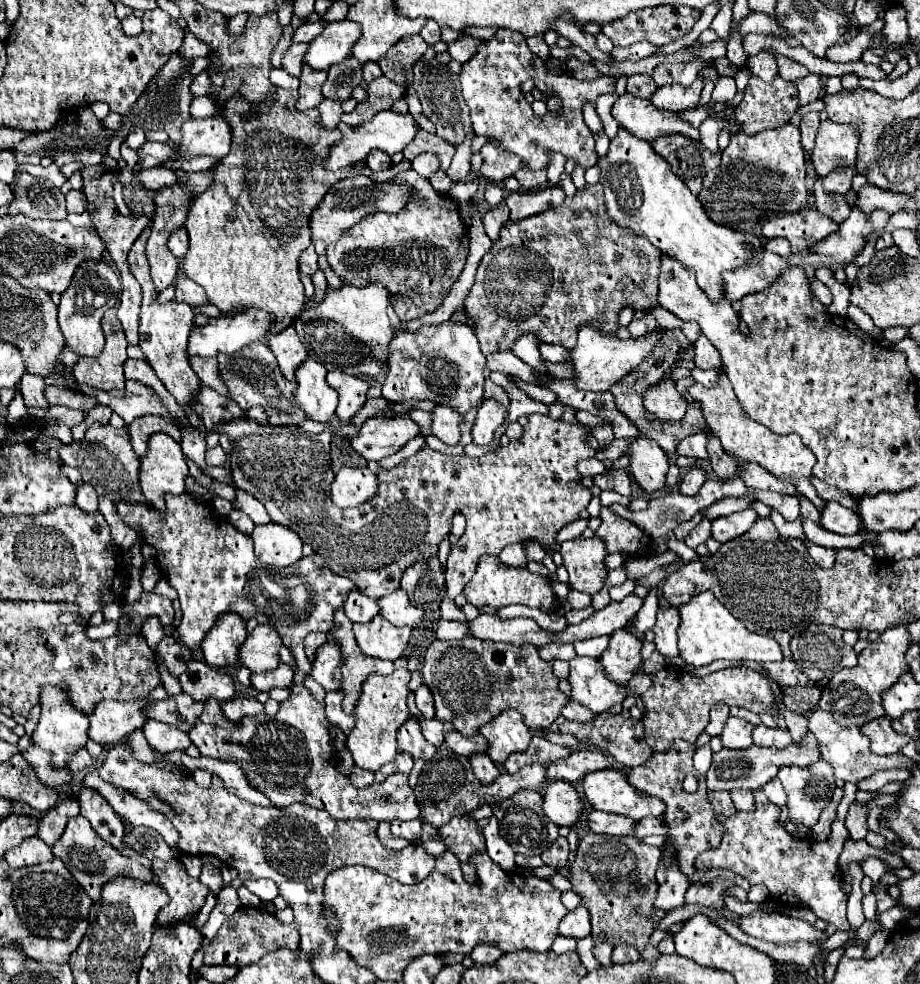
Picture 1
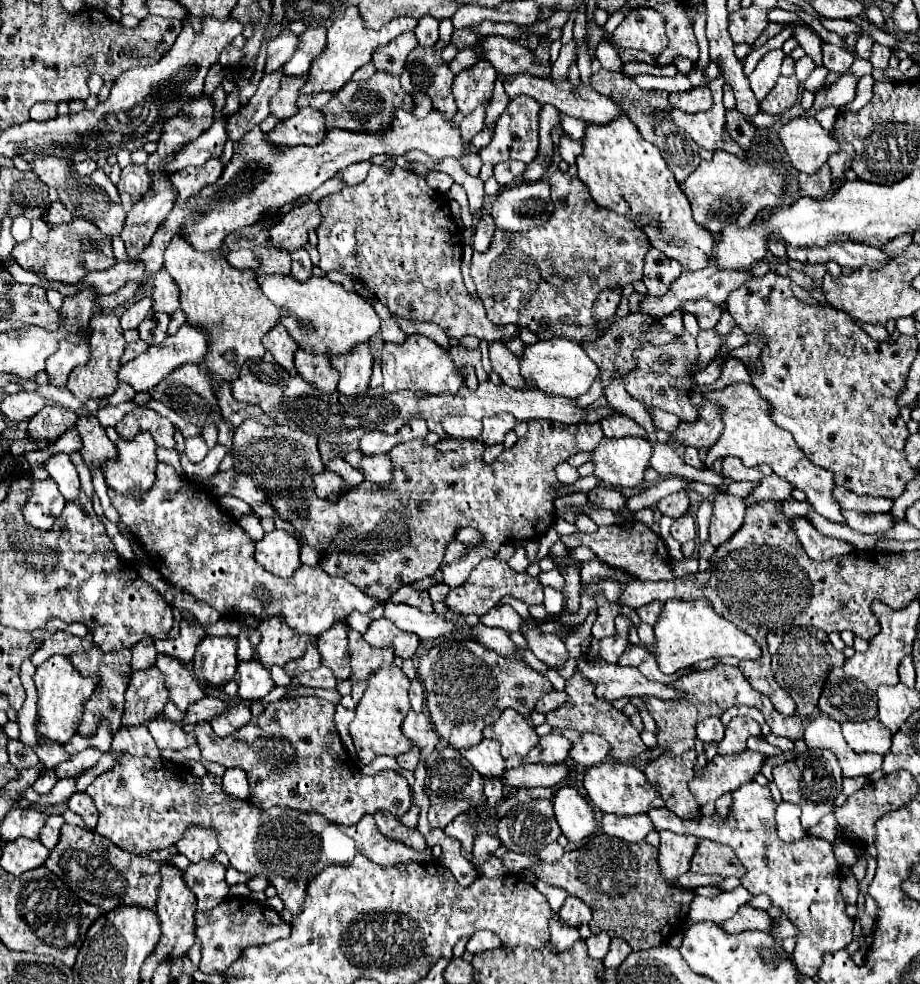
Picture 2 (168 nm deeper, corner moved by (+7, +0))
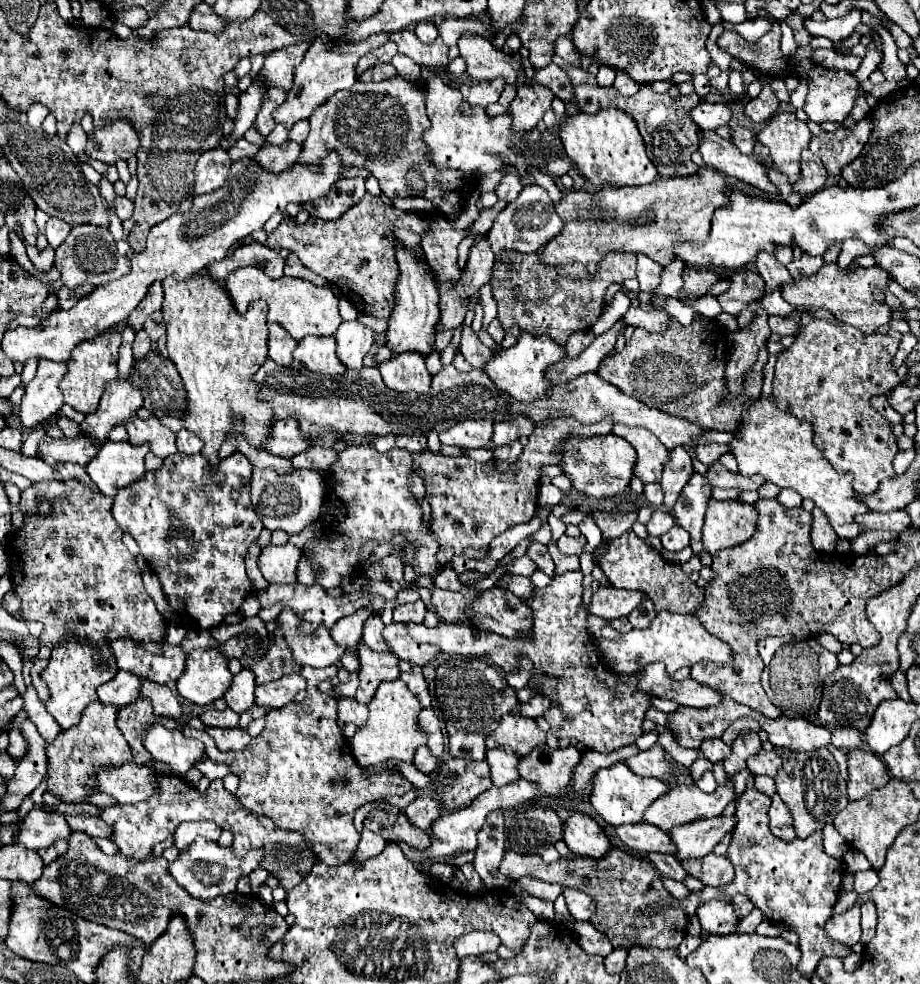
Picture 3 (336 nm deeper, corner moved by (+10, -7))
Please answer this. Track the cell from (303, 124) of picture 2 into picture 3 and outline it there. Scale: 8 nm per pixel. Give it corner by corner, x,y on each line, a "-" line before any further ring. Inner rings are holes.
287,140
281,146
263,146
259,150
259,154
255,154
251,160
255,164
259,164
265,172
279,174
279,172
283,172
283,170
287,170
289,166
295,164
299,152
301,152
301,146

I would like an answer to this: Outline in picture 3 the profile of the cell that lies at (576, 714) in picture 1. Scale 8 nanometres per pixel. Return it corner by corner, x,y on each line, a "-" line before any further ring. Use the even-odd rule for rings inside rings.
537,694
537,696
533,696
529,702
525,702
525,704
521,704
521,708
519,708
519,712
521,712
521,716
529,716
529,718
539,718
539,716
543,716
545,712
547,712
547,708
551,706
551,702
545,698
545,696
541,696
541,694

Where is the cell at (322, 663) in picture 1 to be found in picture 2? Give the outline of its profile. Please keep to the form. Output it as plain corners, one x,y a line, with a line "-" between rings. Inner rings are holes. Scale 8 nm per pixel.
334,623
332,629
324,631
318,637
318,651
322,665
332,669
334,677
338,681
344,681
350,677
350,657
348,657
348,635
346,635
346,623

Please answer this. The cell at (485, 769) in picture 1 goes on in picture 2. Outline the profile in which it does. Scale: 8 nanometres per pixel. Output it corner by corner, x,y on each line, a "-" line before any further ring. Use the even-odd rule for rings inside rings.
484,777
484,795
488,797
490,807
494,807
502,799
504,785
500,783
498,777

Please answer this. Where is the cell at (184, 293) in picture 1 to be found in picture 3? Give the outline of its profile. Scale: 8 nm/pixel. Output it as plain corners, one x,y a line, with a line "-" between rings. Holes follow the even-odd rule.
161,282
153,284
145,296
145,300
141,300
141,304
137,306
137,310
129,316
129,320
125,320
125,326
133,328
135,332
139,332
143,328
143,322
157,310
161,310
163,304
163,288

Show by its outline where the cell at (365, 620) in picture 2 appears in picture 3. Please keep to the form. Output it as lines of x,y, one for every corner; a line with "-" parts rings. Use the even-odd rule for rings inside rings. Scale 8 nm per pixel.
379,616
369,618
369,620
365,622
365,628
363,628
363,642
365,642
369,648
377,650
377,652
389,652
389,648
385,648
385,640
383,640
383,636
381,636
383,628
385,628
385,624
381,622

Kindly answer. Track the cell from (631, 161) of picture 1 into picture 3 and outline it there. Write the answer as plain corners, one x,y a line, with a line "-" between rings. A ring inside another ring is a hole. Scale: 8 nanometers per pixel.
605,108
595,114
579,110
575,116
565,116
559,122
559,136
565,144
575,168
591,184
639,186
651,184
657,178
657,168
645,152
645,144
637,130
637,122
619,108

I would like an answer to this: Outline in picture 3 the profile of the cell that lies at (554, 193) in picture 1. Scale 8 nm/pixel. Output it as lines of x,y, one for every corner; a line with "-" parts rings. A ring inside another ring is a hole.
529,184
523,188
521,196
515,202
507,204
507,208
495,218
493,228
489,230
487,238
495,256
501,256
501,252
531,254
531,252
537,252
537,248
541,248
547,240
557,236
561,228
563,228
563,222
557,216
555,204
551,202
549,194
541,186

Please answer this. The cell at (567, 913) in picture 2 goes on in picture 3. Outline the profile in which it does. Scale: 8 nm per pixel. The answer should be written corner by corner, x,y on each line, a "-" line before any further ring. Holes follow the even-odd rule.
563,888
563,896
565,896
567,908
569,908
569,912
575,920
589,920
593,916
595,904
585,892
581,892
577,888
575,890
573,888

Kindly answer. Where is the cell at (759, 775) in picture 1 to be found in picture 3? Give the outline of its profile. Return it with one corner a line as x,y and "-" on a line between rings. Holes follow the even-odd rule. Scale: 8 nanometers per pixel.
731,782
719,786
713,794
701,792
695,784
675,784
669,794
661,796
645,810
643,822
669,832
671,828
697,818
719,816
733,798

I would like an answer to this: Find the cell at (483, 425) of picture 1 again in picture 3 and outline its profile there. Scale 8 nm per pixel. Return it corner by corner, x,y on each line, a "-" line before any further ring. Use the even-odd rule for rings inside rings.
515,418
513,422
499,422
495,424
495,434
493,434
493,446
505,446
511,444
513,440
519,440
521,436
529,436
533,432
535,424
529,424
529,420

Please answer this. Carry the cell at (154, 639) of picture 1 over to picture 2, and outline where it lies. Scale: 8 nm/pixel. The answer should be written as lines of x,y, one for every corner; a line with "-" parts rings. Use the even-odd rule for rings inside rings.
144,637
144,641
138,641
132,647
132,671
146,669
146,667
154,665
156,657
158,657
158,653
156,653
152,637

